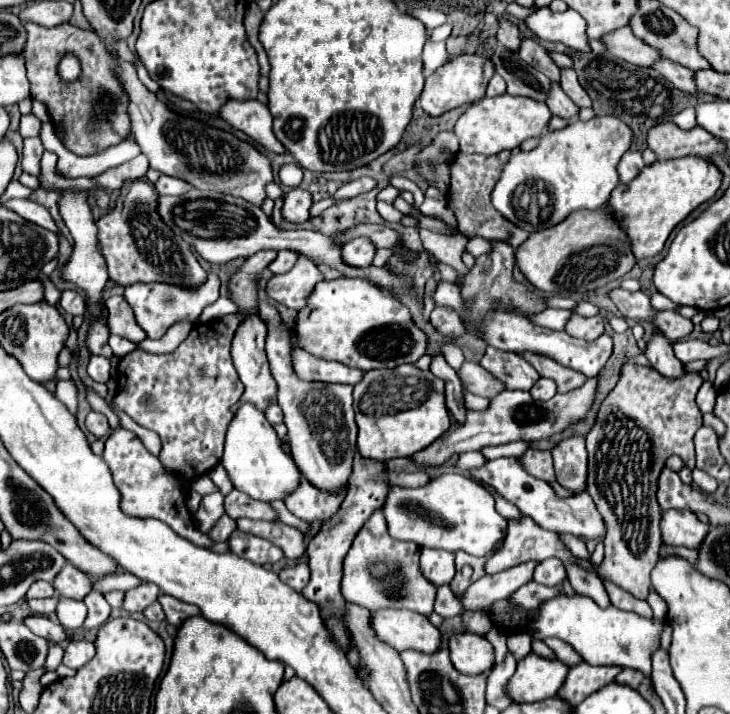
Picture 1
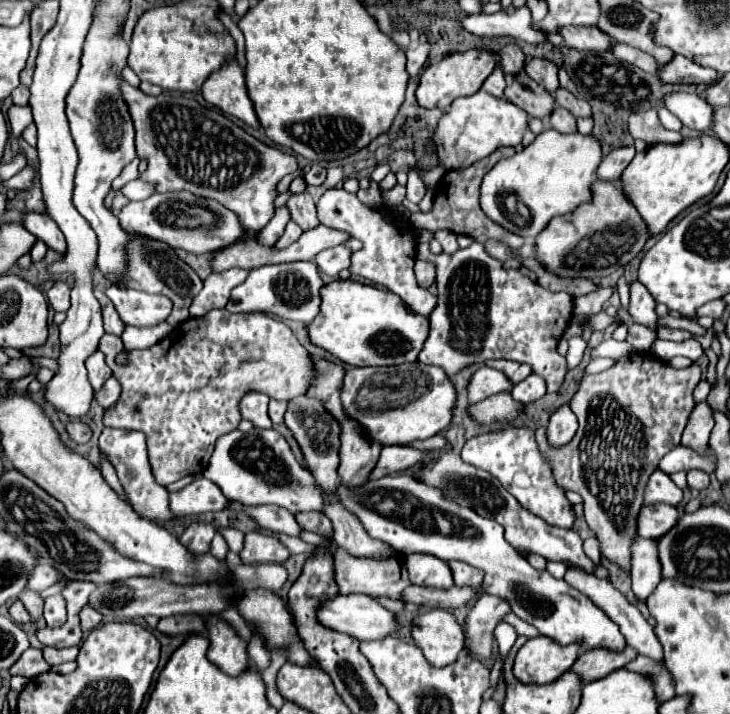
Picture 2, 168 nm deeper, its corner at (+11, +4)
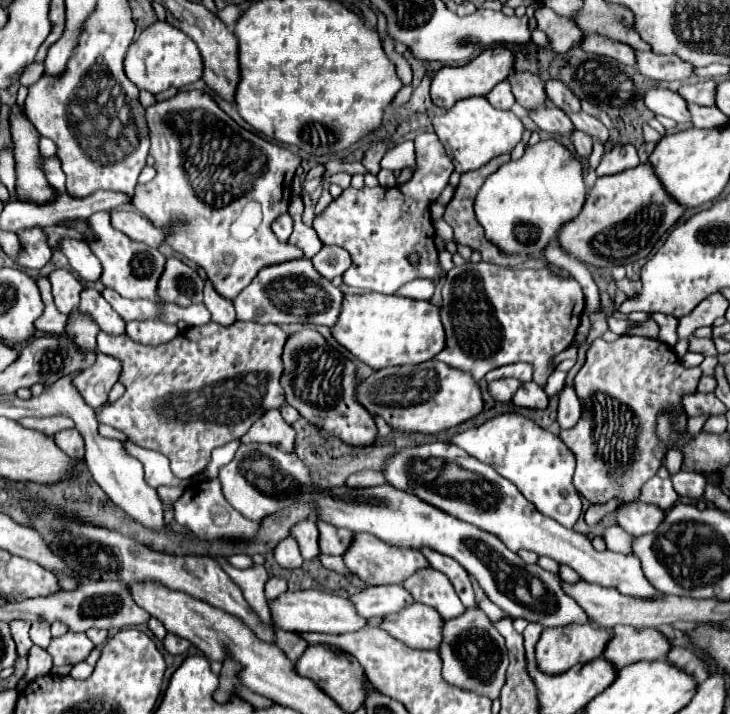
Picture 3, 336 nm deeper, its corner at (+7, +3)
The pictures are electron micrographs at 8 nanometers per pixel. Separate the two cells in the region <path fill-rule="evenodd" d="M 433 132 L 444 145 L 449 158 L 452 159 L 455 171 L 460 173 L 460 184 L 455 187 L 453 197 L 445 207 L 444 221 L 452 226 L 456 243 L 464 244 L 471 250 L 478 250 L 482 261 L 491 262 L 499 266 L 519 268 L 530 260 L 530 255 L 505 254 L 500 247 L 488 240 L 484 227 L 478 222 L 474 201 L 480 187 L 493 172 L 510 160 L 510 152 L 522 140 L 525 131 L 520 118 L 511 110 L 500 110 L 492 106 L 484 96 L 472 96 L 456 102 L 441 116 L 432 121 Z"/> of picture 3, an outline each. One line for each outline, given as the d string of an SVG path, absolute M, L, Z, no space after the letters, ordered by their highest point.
M484 96L463 98L441 116L436 116L432 124L433 132L438 135L446 153L452 159L455 171L460 175L481 168L496 156L512 152L522 140L525 131L523 123L514 112L495 108Z
M510 153L502 154L492 158L492 160L489 160L488 163L484 164L481 168L462 173L459 180L460 184L455 187L453 197L450 199L450 203L448 203L445 207L446 210L444 212L443 219L452 226L452 230L454 232L453 241L464 244L473 251L478 250L482 256L482 261L491 262L492 264L499 266L519 268L523 262L530 260L531 256L502 253L500 247L493 245L493 243L488 240L484 227L480 224L480 222L478 222L474 211L474 201L476 195L478 195L478 191L480 191L480 187L484 184L484 181L488 178L488 176L492 175L492 173L498 170L498 168L504 165L504 163L508 163L510 157Z

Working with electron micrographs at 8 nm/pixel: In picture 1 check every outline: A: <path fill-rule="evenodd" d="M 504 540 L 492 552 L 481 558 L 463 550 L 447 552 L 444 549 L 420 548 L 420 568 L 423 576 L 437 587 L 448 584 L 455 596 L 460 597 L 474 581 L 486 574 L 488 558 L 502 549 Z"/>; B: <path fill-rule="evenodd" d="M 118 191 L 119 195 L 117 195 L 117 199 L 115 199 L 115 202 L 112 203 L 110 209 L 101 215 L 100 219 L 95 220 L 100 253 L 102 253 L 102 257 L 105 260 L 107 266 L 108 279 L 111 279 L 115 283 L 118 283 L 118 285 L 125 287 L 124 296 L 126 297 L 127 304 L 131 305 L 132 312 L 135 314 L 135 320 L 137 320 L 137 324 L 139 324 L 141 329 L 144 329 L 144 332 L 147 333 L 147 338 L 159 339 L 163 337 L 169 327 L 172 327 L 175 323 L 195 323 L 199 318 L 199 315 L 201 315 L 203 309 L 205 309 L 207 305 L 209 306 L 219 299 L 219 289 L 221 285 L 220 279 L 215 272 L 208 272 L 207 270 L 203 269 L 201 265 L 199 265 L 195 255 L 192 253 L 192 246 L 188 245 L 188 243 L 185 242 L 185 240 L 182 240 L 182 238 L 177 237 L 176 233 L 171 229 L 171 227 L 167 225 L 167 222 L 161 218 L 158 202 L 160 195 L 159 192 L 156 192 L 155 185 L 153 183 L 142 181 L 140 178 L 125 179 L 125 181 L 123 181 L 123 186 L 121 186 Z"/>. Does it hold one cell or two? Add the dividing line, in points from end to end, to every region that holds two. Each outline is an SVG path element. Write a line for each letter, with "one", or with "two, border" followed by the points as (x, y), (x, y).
A: two, border (454, 552), (455, 571), (448, 584)
B: two, border (207, 271), (205, 280), (195, 287), (159, 281), (140, 281), (125, 287)

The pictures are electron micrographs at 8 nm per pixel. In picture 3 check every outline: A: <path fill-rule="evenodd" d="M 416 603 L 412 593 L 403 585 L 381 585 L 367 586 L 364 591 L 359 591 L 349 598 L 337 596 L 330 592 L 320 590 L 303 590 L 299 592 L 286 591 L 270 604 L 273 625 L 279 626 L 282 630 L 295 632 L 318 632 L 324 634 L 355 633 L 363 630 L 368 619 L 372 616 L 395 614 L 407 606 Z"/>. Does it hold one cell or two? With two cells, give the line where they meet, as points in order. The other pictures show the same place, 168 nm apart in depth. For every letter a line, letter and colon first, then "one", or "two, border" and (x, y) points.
A: two, border (349, 598), (355, 609), (367, 619)

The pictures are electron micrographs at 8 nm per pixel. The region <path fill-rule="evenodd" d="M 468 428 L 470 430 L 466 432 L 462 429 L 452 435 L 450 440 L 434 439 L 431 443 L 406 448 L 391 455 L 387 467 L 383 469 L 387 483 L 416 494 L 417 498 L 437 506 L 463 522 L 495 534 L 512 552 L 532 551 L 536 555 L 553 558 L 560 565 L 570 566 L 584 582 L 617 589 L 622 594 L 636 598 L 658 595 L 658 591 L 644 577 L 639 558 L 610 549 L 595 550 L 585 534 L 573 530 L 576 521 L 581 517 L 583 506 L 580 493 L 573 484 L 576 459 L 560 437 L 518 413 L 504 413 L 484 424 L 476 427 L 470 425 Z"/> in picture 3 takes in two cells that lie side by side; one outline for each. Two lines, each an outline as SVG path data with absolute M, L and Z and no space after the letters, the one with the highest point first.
M504 413L479 426L460 430L450 441L468 455L492 466L500 476L516 486L517 490L536 506L539 512L573 529L582 514L580 493L573 484L576 459L560 437L541 428L536 421L518 413Z
M434 439L431 443L391 455L383 474L388 484L416 494L417 498L459 520L495 534L512 552L527 550L553 558L560 565L573 568L584 582L617 589L628 596L648 598L658 595L658 591L644 577L640 559L635 555L610 549L595 550L585 534L564 527L554 518L539 512L512 482L450 440Z

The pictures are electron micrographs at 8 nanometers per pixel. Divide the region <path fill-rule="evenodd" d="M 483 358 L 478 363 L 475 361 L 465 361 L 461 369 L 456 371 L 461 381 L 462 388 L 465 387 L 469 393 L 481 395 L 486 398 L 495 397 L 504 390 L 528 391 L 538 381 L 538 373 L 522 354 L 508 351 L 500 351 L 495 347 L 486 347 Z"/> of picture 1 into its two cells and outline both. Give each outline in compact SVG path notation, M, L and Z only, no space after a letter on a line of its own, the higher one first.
M486 347L478 362L505 385L505 390L528 391L538 381L538 373L522 354Z
M465 361L456 373L462 388L465 387L469 393L474 395L492 398L505 390L505 385L499 381L499 378L487 372L482 365L475 361Z

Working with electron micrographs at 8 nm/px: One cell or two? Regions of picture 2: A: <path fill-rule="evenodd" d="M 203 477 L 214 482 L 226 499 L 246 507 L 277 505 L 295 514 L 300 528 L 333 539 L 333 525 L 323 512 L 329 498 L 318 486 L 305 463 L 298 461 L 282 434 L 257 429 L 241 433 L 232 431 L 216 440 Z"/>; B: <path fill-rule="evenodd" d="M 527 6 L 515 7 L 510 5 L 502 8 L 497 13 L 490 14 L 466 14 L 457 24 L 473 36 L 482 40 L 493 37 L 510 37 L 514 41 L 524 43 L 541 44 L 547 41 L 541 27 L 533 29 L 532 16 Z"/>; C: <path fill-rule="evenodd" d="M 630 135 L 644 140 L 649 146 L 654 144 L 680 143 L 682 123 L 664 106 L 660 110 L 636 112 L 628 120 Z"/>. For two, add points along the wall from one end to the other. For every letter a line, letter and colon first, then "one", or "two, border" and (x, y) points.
A: two, border (322, 512), (312, 510), (300, 511), (295, 514)
B: one
C: two, border (657, 110), (656, 114), (659, 121), (666, 128), (679, 132)

